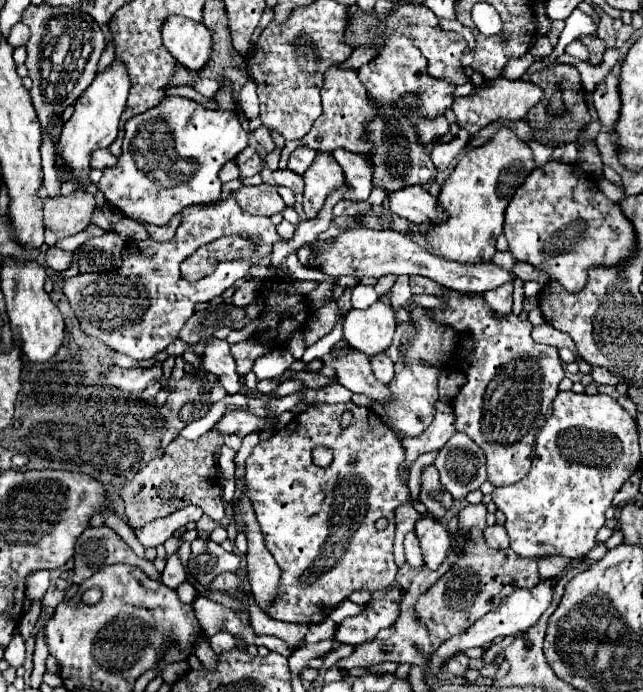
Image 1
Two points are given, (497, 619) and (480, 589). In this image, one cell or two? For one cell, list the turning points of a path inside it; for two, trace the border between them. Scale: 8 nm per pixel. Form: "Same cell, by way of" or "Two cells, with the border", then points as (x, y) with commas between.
Two cells, with the border (434, 650), (437, 650), (446, 640), (466, 632), (482, 616), (495, 610), (502, 600), (512, 595), (512, 592), (522, 588), (533, 588), (541, 580)

